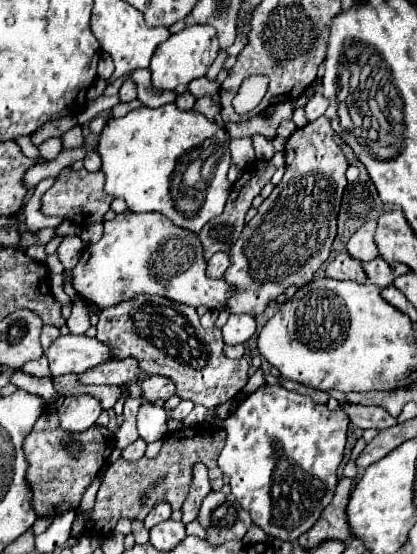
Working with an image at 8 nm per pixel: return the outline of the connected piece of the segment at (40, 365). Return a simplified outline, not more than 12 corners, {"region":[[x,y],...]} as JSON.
{"region":[[46,357],[28,361],[22,367],[26,375],[52,377]]}

